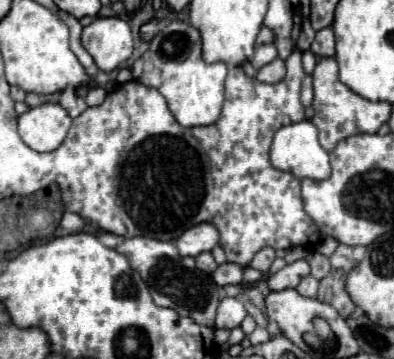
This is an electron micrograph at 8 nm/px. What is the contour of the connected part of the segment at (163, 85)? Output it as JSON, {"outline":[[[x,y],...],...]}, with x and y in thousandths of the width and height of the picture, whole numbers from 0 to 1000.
{"outline":[[[442,53],[391,97],[381,136],[335,181],[340,226],[401,248],[462,354],[538,348],[558,326],[569,287],[569,220],[579,192],[569,175],[518,175],[508,131],[508,92],[482,64]]]}

